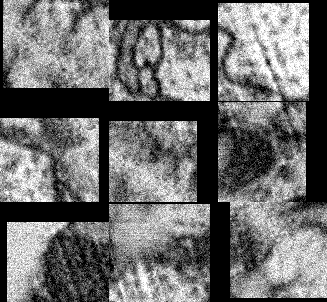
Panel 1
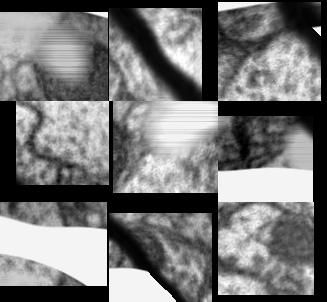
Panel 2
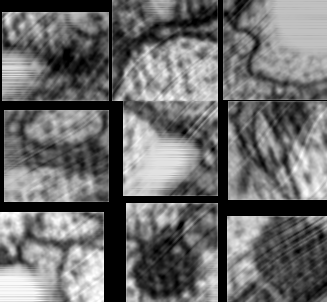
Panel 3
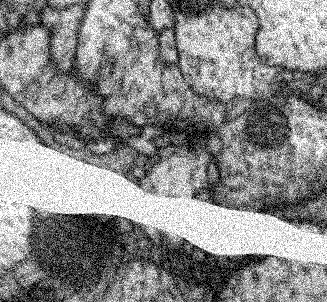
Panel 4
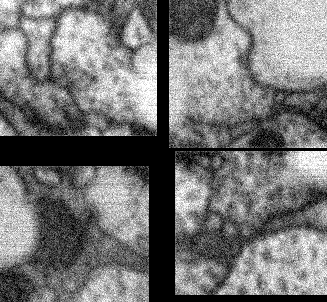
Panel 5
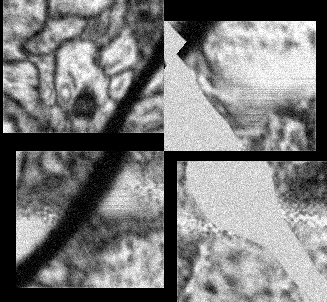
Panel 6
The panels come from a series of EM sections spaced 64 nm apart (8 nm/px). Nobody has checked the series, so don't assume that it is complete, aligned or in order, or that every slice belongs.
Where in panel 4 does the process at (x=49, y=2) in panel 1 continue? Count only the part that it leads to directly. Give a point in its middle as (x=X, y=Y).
(x=65, y=23)

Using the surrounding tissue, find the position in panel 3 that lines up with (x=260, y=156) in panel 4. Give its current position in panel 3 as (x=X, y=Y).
(x=159, y=296)

